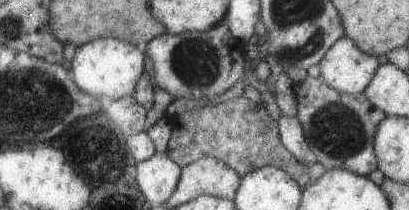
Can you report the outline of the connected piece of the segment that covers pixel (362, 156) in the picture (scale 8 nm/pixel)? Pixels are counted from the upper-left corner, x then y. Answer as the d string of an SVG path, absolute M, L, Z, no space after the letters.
M308 76L295 88L295 94L298 108L296 117L303 125L311 150L326 170L345 169L366 177L377 170L374 138L379 123L387 116L365 96L364 92L339 92L332 89L323 77Z

